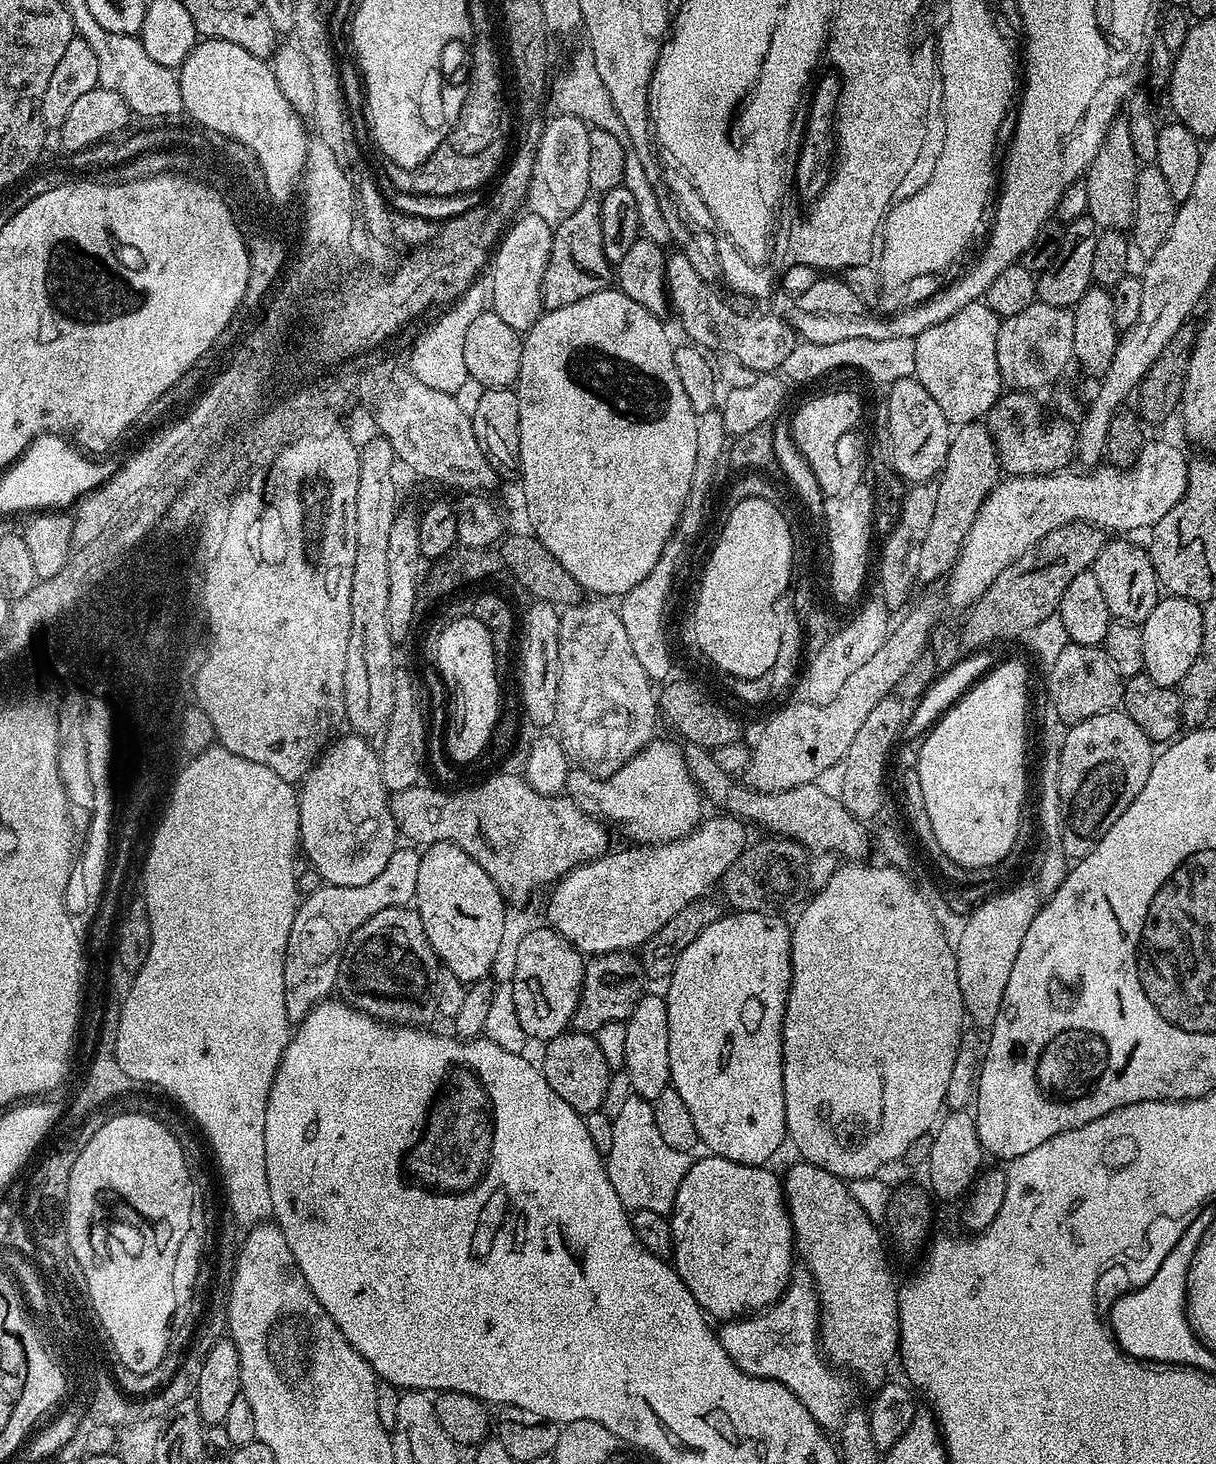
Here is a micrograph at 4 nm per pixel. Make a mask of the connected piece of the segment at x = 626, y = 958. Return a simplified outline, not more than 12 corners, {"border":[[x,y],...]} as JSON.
{"border":[[631,951],[584,966],[571,1027],[594,1034],[627,1021],[645,995]]}

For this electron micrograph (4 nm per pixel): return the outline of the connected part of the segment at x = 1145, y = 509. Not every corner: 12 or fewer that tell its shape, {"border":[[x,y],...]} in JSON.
{"border":[[1149,439],[1124,467],[1008,476],[951,572],[971,608],[1050,530],[1151,529],[1186,494],[1189,457]]}

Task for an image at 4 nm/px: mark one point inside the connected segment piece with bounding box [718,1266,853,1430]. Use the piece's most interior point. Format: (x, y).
(782, 1343)

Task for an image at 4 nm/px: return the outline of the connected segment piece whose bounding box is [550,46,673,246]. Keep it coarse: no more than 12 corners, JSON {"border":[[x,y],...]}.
{"border":[[591,47],[576,48],[550,84],[557,113],[624,141],[623,188],[640,234],[673,243],[638,150],[610,102]]}

